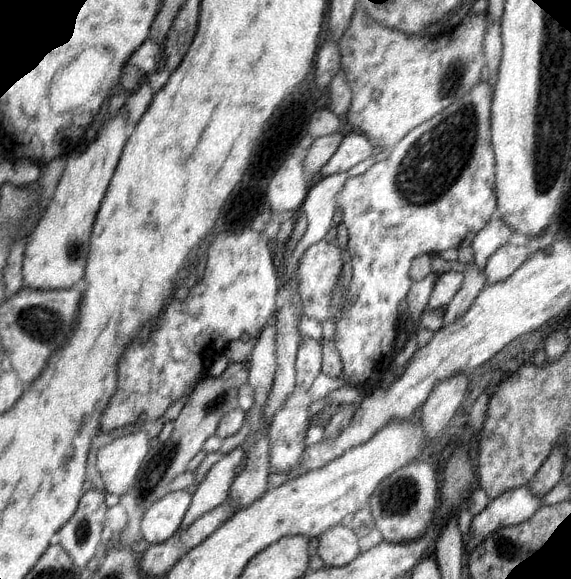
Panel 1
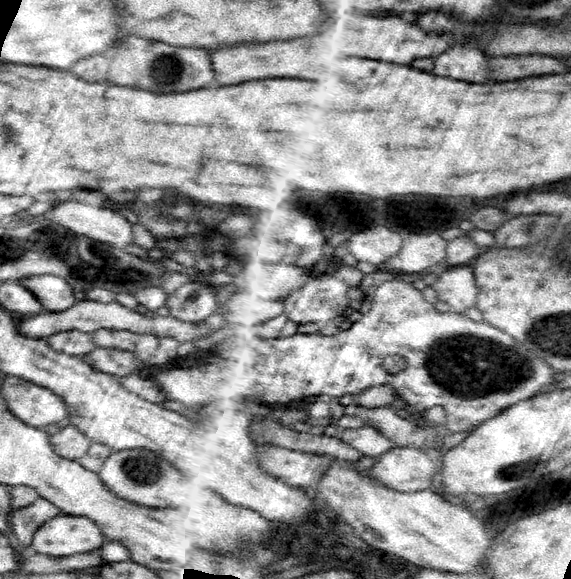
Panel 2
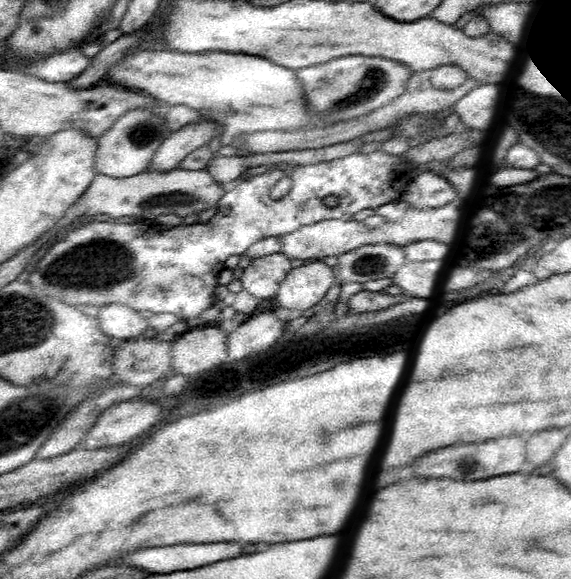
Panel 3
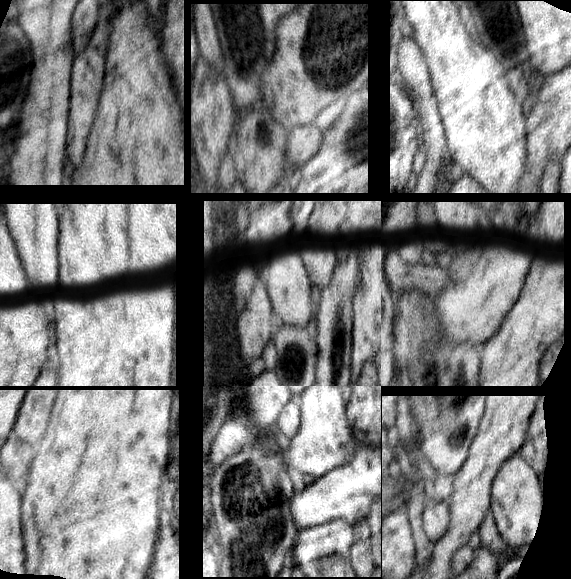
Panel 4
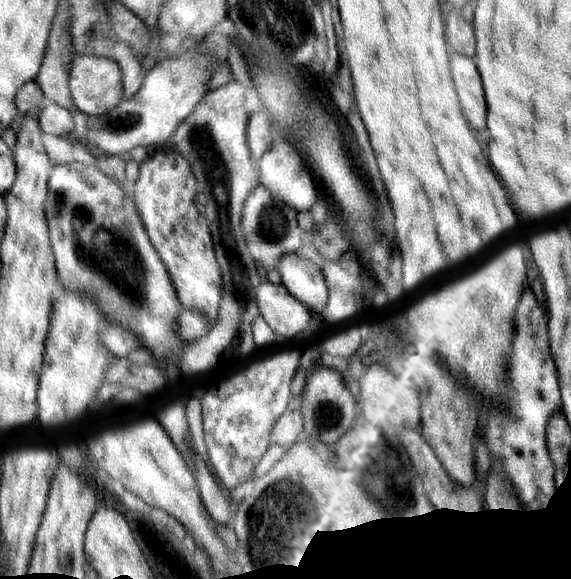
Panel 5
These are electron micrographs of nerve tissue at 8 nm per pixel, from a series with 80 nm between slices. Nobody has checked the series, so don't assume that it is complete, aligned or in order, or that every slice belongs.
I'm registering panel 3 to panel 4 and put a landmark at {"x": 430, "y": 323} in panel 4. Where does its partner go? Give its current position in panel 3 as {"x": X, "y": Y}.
{"x": 275, "y": 129}

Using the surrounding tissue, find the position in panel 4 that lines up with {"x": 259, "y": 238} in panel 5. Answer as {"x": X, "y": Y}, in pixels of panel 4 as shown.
{"x": 310, "y": 344}

